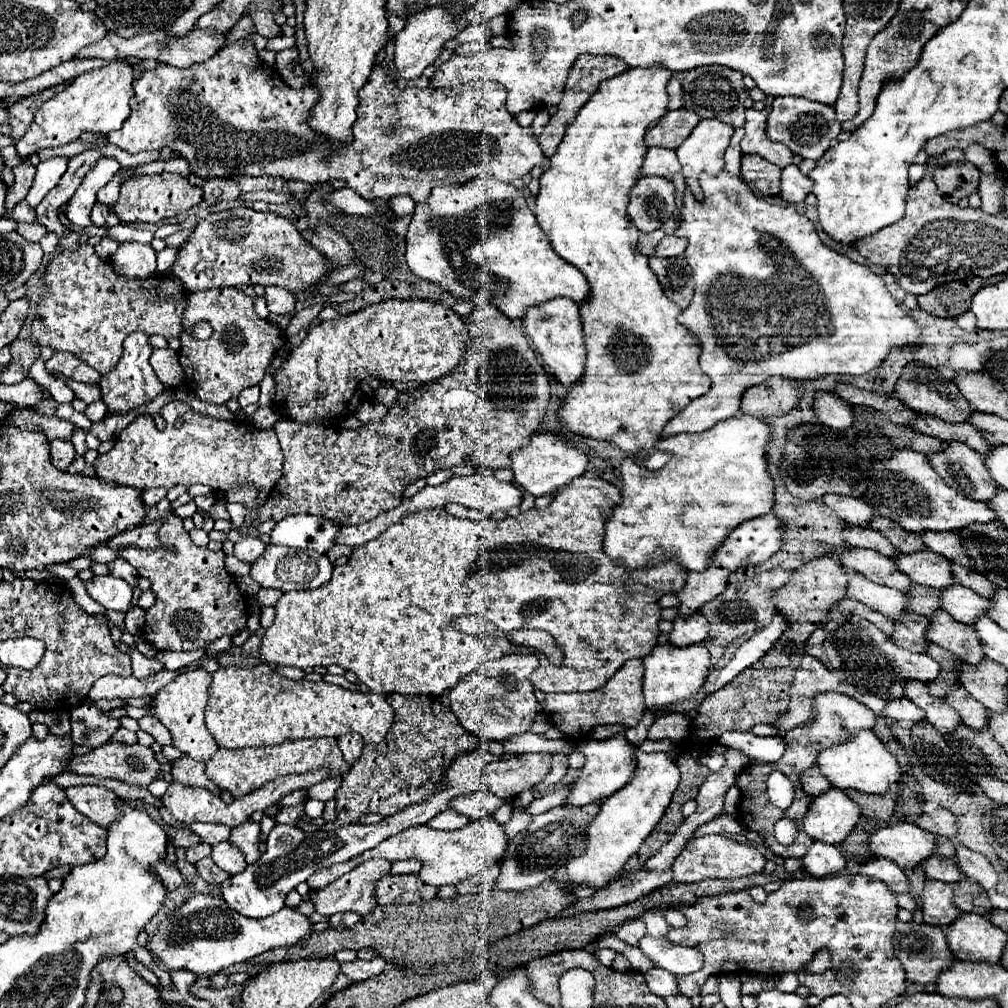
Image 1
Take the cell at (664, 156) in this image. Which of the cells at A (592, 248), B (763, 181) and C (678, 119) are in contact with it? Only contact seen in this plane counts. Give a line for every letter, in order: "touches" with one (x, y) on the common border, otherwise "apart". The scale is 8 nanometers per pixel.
A: touches (643, 161)
B: apart
C: touches (661, 147)

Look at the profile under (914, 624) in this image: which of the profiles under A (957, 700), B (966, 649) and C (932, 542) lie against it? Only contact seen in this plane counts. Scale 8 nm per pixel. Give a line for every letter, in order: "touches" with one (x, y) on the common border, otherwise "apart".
A: apart
B: touches (928, 630)
C: apart

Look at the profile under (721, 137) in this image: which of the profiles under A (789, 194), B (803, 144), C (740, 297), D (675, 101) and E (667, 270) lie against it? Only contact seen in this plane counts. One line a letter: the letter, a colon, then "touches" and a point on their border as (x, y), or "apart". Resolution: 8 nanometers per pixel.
A: apart
B: apart
C: touches (699, 184)
D: apart
E: apart

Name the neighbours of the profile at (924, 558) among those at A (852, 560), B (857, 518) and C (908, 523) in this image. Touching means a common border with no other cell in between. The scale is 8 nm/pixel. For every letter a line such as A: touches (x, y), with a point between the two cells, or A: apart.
A: touches (901, 571)
B: apart
C: apart

